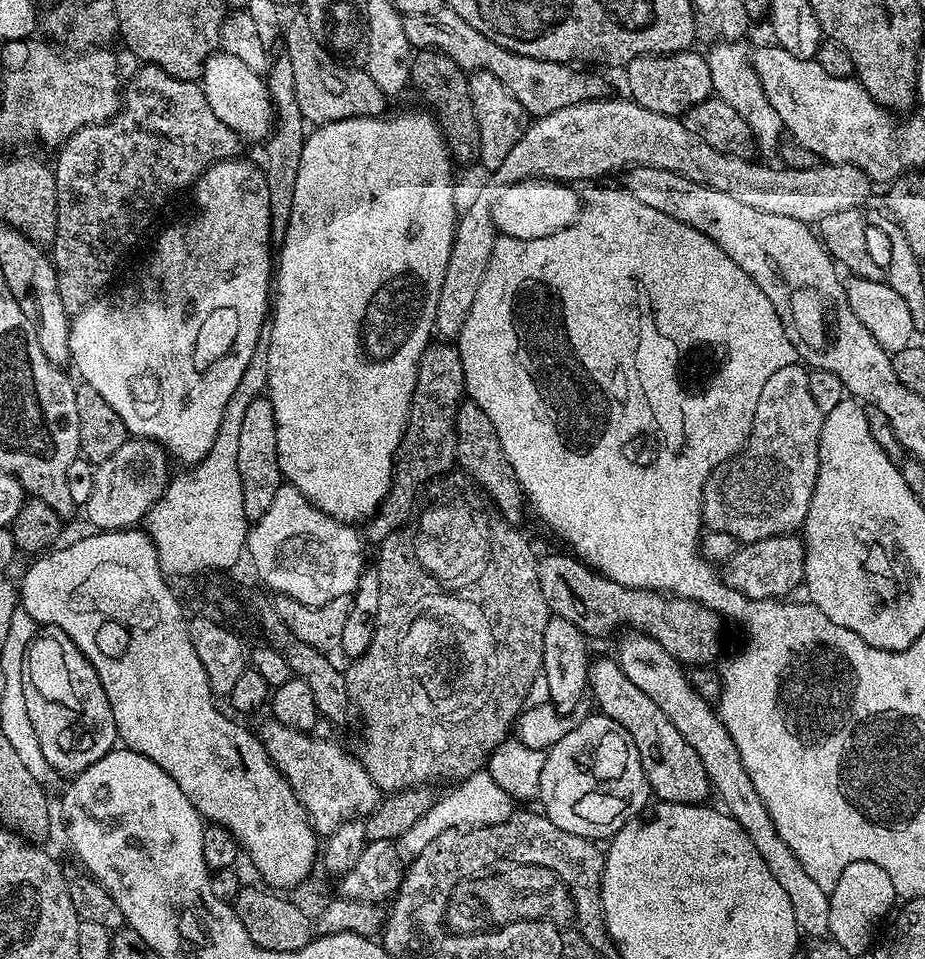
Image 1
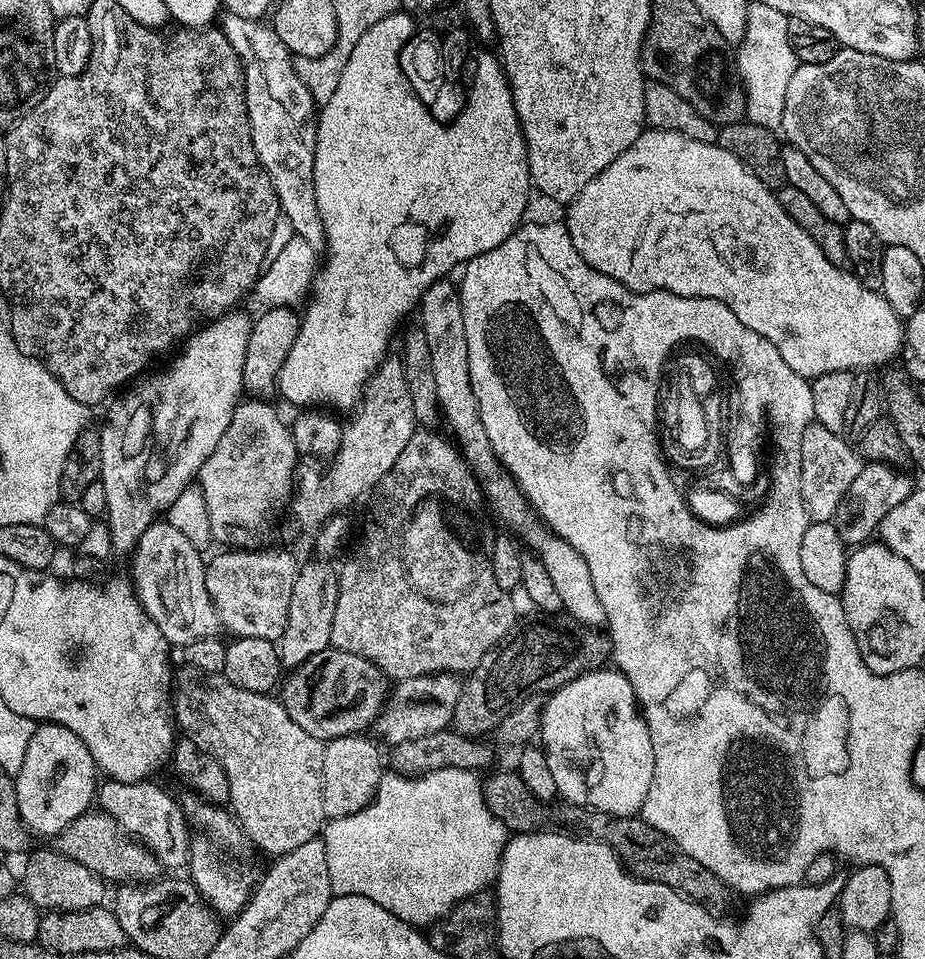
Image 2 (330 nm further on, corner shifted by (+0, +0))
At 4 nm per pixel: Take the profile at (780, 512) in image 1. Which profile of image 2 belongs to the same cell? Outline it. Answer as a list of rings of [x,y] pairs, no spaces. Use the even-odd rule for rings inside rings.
[[[815,422],[806,426],[806,432],[802,434],[802,502],[808,511],[809,521],[831,521],[848,495],[850,482],[858,478],[865,466],[859,451],[847,443],[851,444],[841,433],[826,430],[826,426]]]

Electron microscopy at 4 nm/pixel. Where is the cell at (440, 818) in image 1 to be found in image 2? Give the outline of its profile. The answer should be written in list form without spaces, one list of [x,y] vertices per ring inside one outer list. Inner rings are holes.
[[[447,768],[446,770],[434,770],[425,776],[401,776],[399,774],[381,775],[380,784],[376,787],[376,795],[368,801],[368,805],[358,814],[343,816],[337,820],[328,820],[322,829],[322,839],[326,846],[326,866],[330,866],[330,886],[333,896],[345,896],[346,894],[358,894],[362,898],[370,898],[370,902],[378,902],[386,910],[390,910],[402,922],[413,926],[425,926],[443,921],[448,913],[457,904],[463,904],[481,895],[484,887],[491,885],[496,878],[496,871],[500,868],[500,855],[504,852],[504,846],[510,839],[508,828],[490,812],[484,801],[484,785],[481,777],[471,768]]]

